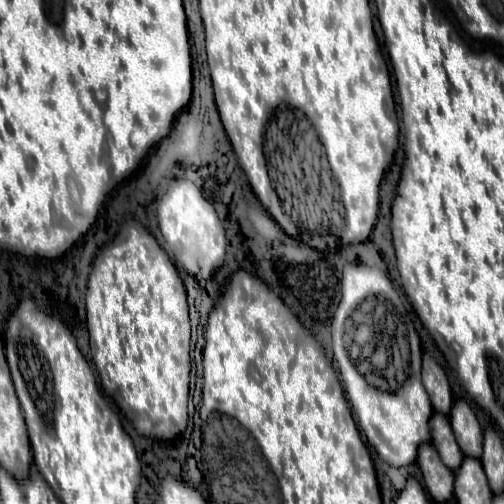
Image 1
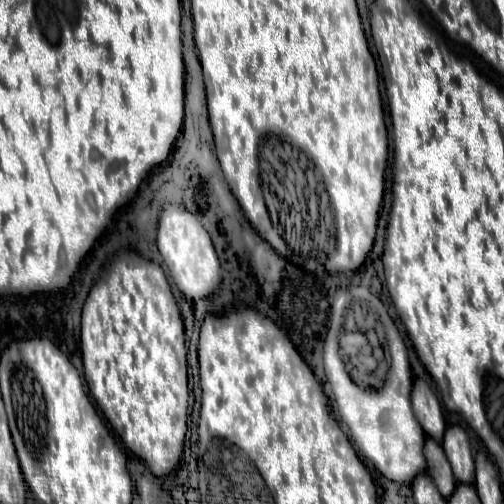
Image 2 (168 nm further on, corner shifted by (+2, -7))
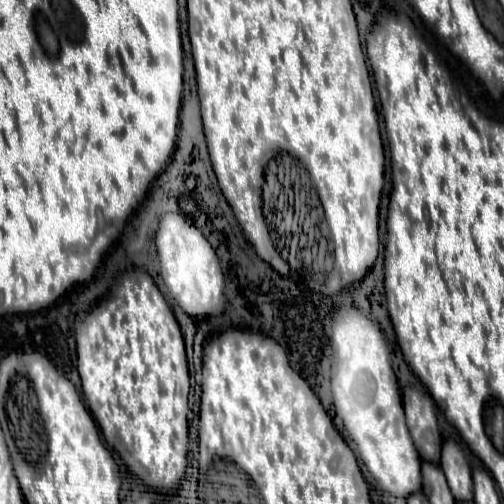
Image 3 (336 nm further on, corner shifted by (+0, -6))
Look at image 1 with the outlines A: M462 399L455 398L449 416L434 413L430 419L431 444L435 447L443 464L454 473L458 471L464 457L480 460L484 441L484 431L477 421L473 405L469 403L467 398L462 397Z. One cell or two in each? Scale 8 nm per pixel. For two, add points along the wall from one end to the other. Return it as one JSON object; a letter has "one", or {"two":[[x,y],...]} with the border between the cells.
{"A":{"two":[[448,416],[452,434],[463,457]]}}

